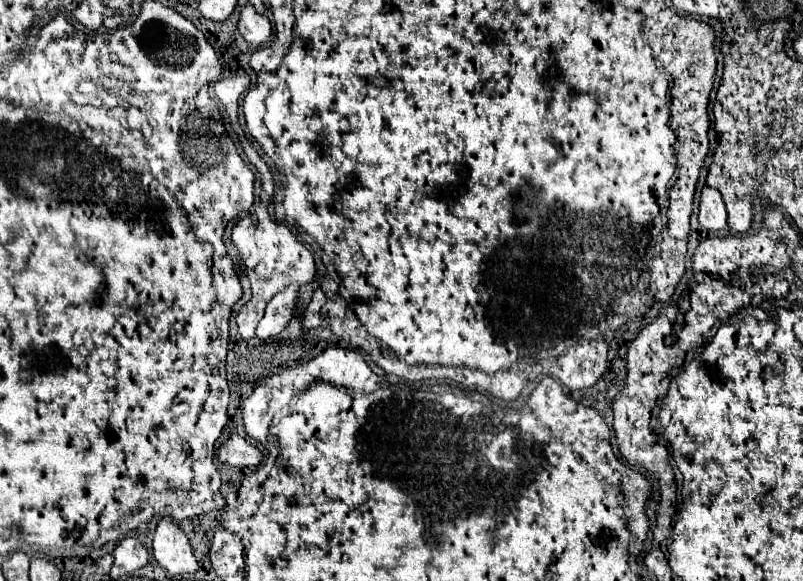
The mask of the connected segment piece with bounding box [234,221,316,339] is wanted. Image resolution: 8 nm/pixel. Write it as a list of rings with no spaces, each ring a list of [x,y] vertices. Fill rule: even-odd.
[[[279,221],[287,227],[274,227],[272,223],[262,223],[264,227],[256,227],[252,233],[248,231],[246,237],[252,241],[234,241],[234,245],[240,251],[242,263],[246,265],[248,277],[252,281],[252,299],[238,311],[236,315],[236,325],[238,325],[238,335],[242,339],[252,339],[256,325],[264,313],[266,303],[278,293],[282,291],[286,285],[306,285],[314,279],[316,267],[314,267],[314,257],[312,253],[306,249],[306,246],[298,241],[292,233],[289,226],[300,226],[296,221]]]

